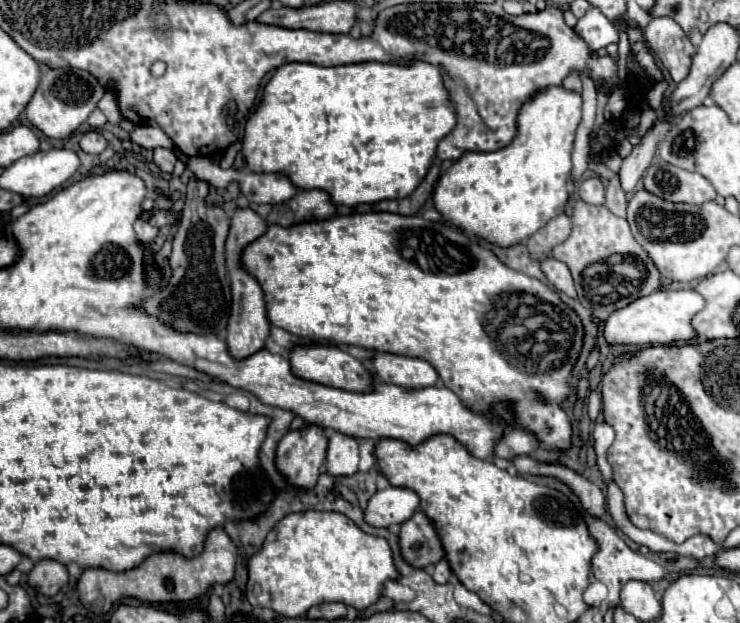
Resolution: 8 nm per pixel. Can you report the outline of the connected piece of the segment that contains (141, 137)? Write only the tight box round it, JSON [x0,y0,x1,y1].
[130,125,174,149]

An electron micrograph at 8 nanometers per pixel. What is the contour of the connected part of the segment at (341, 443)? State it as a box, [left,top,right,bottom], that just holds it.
[326,433,358,477]

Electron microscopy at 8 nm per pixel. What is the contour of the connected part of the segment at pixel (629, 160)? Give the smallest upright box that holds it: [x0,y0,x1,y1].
[620,121,670,193]

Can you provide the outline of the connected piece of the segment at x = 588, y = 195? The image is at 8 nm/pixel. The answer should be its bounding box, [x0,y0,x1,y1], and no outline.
[578,179,604,205]

